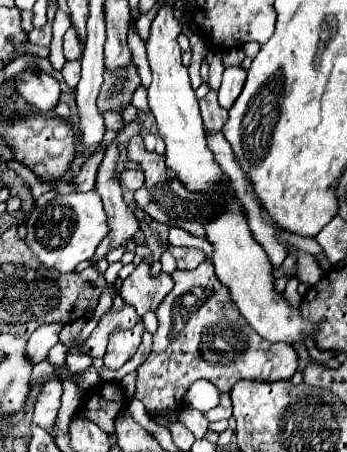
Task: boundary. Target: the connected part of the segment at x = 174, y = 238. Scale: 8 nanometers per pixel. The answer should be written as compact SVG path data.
M169 229L169 245L179 245L179 247L199 247L203 249L209 257L213 255L213 247L209 241L205 241L203 237L195 237L183 229Z

